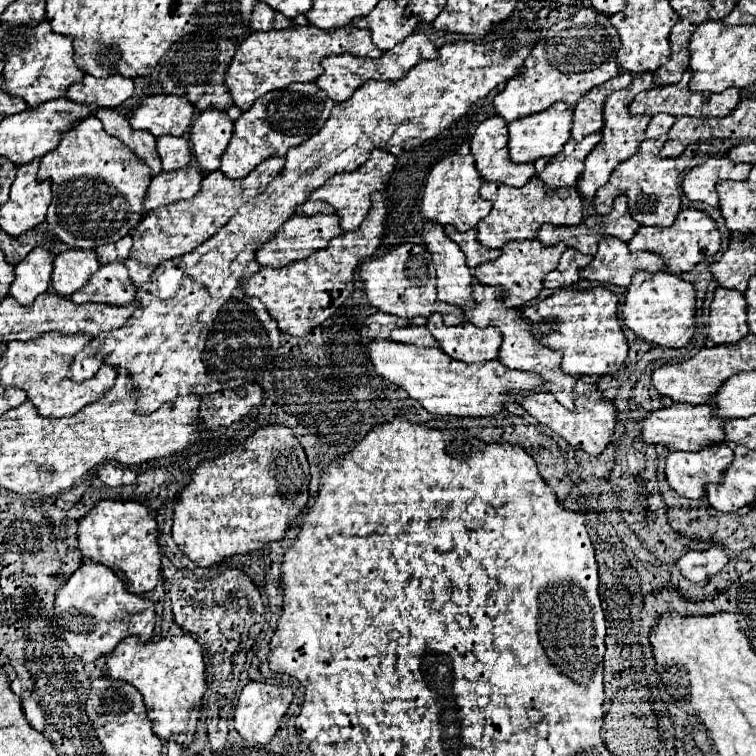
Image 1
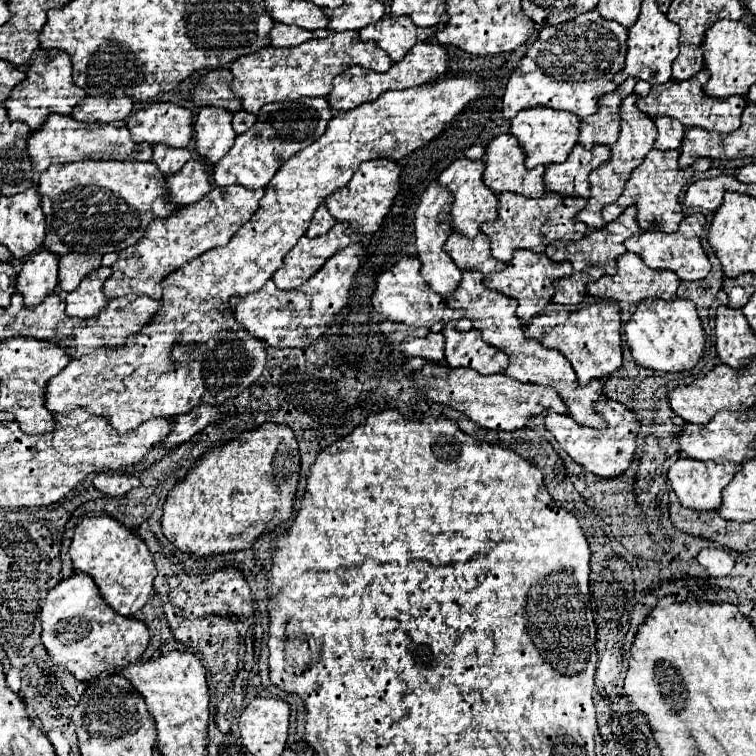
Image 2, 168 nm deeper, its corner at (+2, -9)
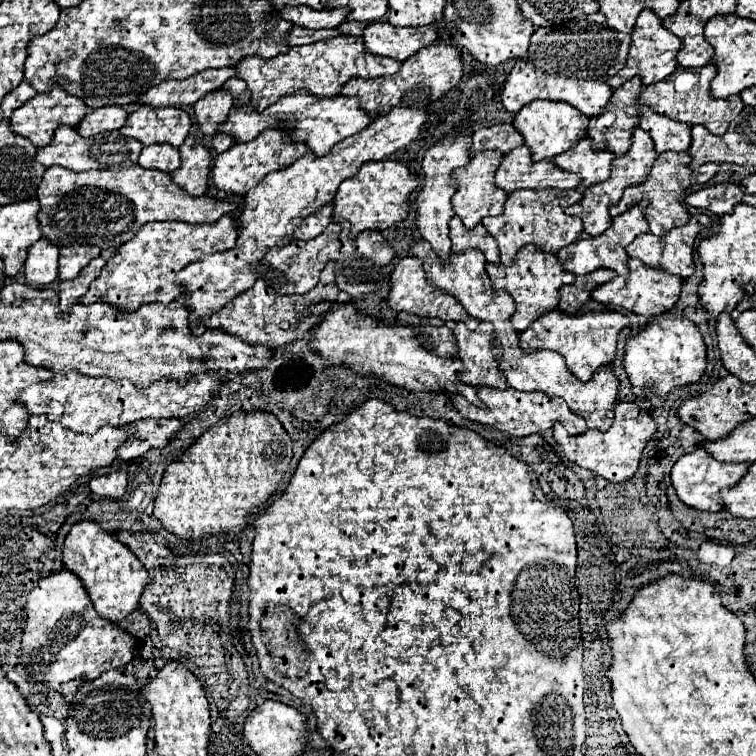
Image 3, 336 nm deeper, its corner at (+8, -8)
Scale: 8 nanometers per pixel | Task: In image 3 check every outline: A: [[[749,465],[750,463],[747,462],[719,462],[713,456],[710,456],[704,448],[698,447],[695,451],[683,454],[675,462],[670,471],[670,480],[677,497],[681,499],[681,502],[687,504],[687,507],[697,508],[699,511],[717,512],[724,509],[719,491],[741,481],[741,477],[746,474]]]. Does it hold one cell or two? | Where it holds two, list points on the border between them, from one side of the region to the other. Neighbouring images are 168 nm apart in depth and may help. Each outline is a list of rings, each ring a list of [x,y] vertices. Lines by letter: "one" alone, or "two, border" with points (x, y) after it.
A: one

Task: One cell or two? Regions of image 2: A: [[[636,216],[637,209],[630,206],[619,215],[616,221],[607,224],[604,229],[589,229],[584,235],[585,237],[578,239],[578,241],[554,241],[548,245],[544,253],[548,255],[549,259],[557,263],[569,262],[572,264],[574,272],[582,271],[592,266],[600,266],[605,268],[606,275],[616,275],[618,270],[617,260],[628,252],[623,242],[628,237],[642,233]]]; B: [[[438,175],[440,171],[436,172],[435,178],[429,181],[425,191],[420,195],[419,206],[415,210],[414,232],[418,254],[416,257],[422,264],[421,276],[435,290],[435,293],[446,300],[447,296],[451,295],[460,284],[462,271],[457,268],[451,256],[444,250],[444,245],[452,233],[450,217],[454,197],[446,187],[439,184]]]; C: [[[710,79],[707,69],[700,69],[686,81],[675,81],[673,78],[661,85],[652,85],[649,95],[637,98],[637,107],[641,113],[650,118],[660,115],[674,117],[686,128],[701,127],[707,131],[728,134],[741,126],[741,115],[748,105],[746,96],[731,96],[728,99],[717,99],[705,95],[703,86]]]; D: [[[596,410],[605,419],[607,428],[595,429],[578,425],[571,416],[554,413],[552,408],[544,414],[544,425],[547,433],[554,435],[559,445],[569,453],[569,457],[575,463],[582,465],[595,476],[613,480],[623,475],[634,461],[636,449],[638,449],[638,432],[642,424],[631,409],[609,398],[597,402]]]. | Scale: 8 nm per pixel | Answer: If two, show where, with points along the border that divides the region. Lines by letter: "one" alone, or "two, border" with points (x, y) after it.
A: one
B: one
C: one
D: one

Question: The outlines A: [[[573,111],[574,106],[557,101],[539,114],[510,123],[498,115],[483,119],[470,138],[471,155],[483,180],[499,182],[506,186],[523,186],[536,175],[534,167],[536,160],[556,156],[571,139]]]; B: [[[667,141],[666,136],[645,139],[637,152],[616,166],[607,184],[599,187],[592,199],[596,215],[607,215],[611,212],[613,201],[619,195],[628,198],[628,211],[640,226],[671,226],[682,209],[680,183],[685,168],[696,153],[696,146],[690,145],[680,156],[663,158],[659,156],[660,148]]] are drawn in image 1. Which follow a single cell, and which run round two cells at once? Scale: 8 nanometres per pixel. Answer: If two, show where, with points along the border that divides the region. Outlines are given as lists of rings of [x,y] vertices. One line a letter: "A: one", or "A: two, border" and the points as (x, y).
A: two, border (508, 123), (507, 157), (512, 162), (533, 163)
B: one

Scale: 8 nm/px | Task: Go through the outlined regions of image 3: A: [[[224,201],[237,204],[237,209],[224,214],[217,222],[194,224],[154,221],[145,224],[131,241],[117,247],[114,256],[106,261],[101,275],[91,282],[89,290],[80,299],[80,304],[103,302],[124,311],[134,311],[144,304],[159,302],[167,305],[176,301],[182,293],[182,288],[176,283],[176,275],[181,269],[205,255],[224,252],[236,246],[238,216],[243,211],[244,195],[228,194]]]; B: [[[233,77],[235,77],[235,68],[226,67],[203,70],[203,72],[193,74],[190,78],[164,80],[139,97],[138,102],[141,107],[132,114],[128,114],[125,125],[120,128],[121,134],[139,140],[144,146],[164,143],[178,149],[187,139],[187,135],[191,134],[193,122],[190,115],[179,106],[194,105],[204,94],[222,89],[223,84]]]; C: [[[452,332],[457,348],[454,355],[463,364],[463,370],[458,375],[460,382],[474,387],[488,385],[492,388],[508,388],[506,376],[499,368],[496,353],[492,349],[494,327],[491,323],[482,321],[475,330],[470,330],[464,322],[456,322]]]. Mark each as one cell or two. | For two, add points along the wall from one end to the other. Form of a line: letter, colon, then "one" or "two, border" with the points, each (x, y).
A: one
B: two, border (141, 105), (160, 107), (178, 107)
C: one

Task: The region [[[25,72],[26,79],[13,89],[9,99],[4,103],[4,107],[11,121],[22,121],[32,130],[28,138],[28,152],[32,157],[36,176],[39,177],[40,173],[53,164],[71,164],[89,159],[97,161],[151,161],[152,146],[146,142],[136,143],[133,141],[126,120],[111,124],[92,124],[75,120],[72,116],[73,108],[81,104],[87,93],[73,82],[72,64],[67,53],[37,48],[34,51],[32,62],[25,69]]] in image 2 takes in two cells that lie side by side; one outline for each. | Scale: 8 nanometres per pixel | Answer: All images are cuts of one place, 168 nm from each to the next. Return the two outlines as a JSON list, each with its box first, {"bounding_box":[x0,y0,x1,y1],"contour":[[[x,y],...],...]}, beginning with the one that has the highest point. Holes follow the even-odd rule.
[{"bounding_box":[4,48,87,131],"contour":[[[37,48],[25,72],[26,79],[13,89],[4,107],[11,121],[22,121],[29,125],[32,131],[42,129],[45,121],[54,113],[72,116],[73,108],[80,105],[87,96],[87,93],[73,82],[72,64],[67,53]]]},{"bounding_box":[28,113,152,177],"contour":[[[57,113],[48,117],[42,129],[32,131],[28,138],[28,152],[38,177],[53,164],[71,164],[89,159],[132,162],[148,162],[152,159],[152,146],[146,142],[133,141],[126,120],[111,124],[92,124]]]}]

